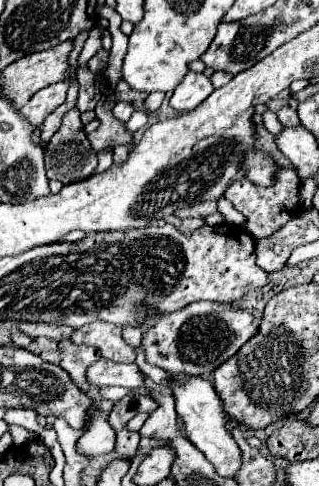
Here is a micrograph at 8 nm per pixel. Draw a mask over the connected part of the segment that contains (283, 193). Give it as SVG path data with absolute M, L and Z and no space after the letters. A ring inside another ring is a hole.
M278 169L276 173L276 185L274 187L258 187L258 185L252 185L248 179L240 177L238 181L234 181L224 197L244 215L244 217L250 217L246 219L244 223L244 229L254 237L256 240L262 239L262 237L270 237L272 233L276 233L286 221L290 221L290 217L296 217L298 211L300 211L300 205L298 205L298 189L300 189L300 179L298 175L292 171L292 169ZM252 217L260 217L258 219L252 219Z

